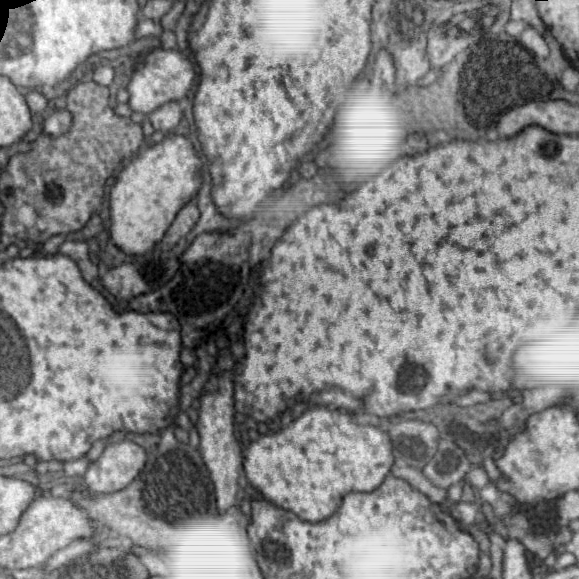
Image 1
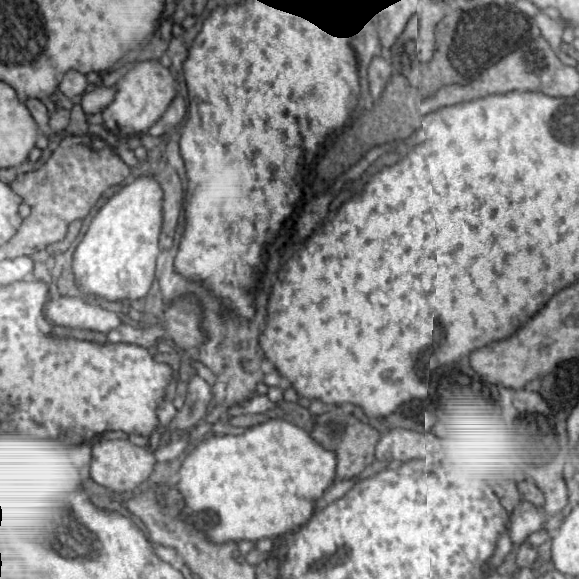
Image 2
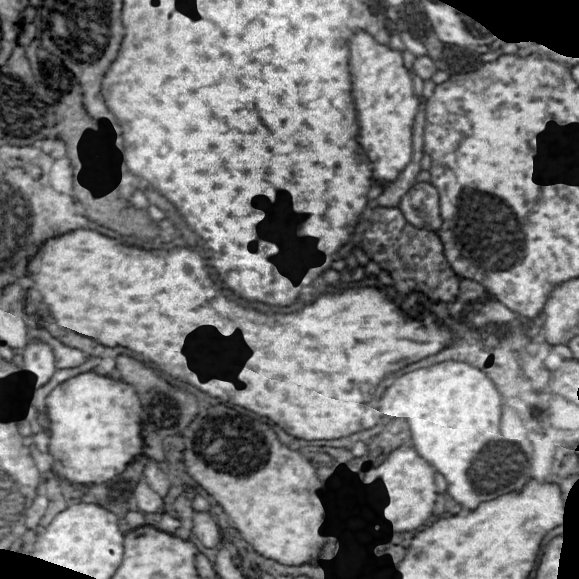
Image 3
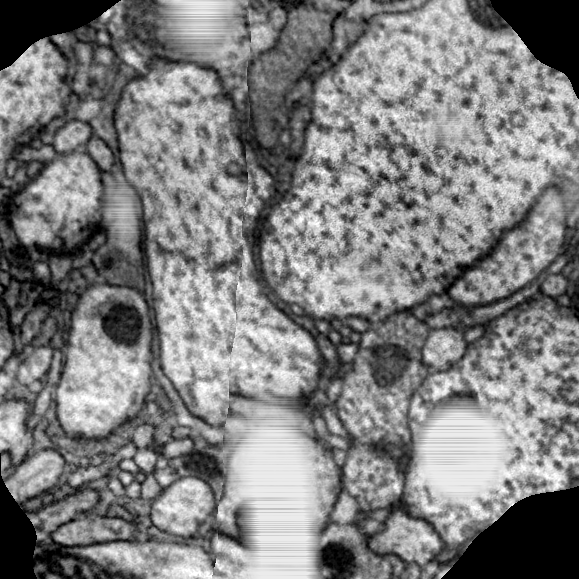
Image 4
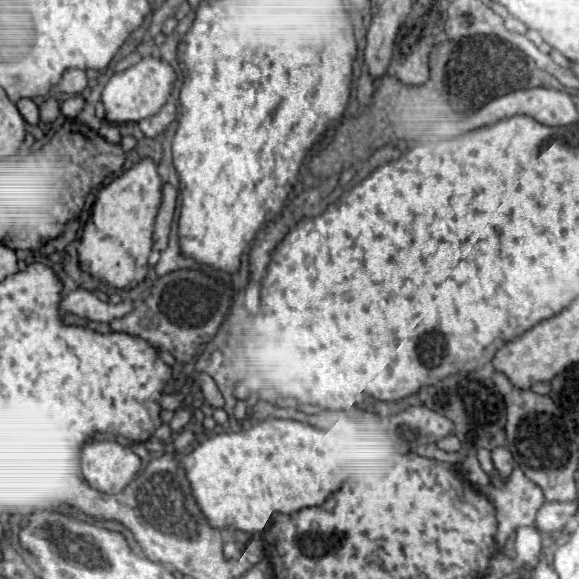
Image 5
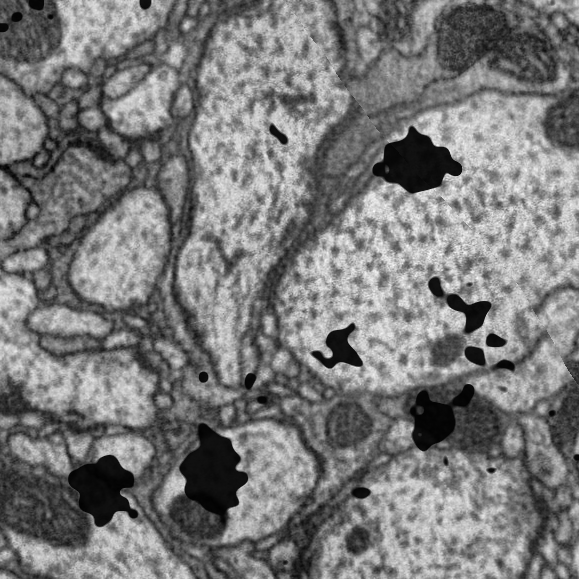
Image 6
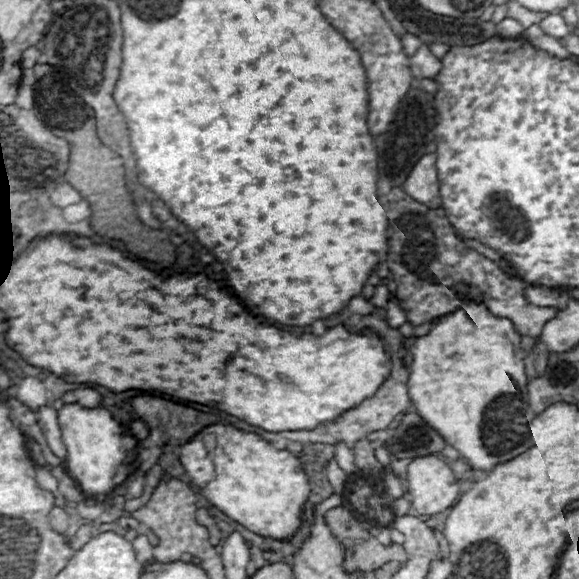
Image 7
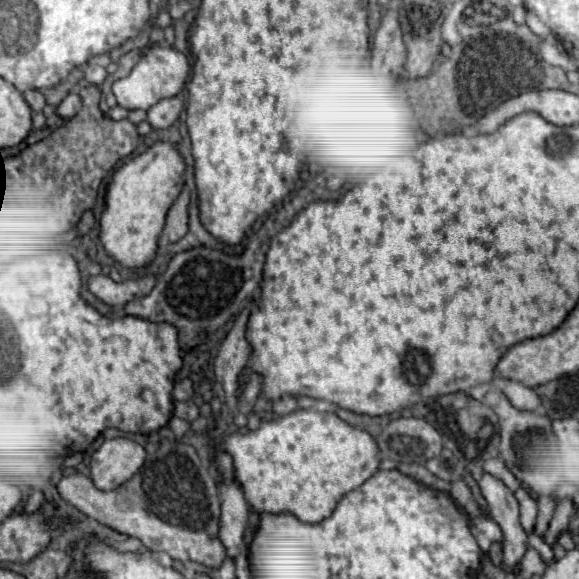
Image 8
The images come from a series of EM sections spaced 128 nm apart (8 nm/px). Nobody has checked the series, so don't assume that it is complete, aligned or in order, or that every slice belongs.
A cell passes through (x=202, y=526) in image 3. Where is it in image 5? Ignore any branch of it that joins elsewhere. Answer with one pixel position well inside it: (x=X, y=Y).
(x=4, y=263)

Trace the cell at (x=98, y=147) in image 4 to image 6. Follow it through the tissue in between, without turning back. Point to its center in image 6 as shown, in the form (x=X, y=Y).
(x=184, y=102)

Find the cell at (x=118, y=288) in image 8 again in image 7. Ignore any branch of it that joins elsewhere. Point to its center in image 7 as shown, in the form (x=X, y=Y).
(x=319, y=565)

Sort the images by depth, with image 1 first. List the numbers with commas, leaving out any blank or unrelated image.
1, 8, 5, 2, 6, 7, 4, 3

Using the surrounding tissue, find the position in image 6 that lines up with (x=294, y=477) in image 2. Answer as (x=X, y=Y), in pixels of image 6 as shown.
(x=302, y=473)

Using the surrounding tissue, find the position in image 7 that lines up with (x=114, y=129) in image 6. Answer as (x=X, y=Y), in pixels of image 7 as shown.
(x=113, y=470)

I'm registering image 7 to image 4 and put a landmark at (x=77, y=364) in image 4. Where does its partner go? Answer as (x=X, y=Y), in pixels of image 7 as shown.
(x=248, y=514)

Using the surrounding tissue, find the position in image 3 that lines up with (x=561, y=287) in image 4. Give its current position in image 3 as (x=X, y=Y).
(x=438, y=71)

